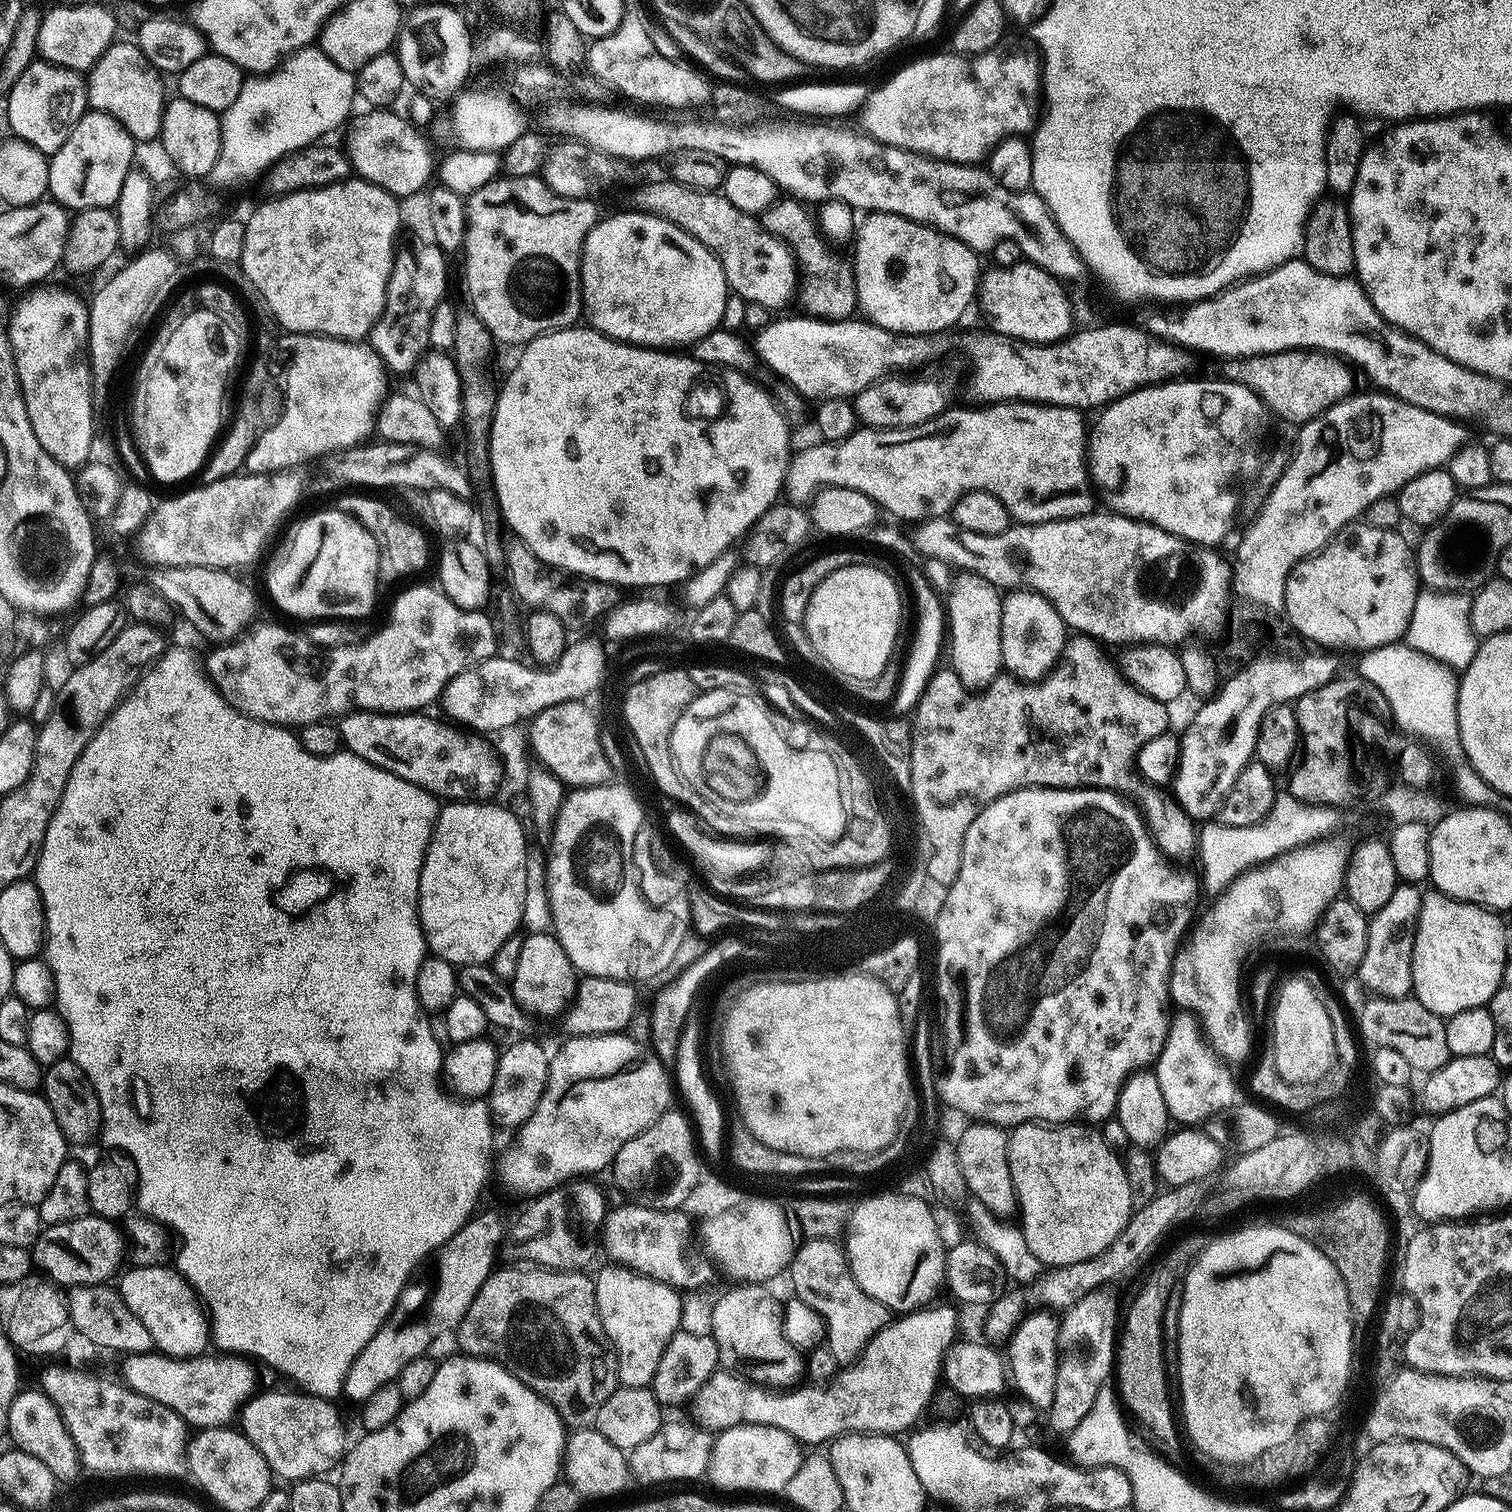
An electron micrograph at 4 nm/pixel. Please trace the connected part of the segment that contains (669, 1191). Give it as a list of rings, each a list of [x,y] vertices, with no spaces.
[[[683,1111],[663,1112],[650,1127],[639,1132],[618,1150],[610,1165],[612,1180],[629,1196],[633,1205],[657,1210],[673,1210],[687,1201],[690,1190],[701,1179],[701,1157],[693,1125]]]

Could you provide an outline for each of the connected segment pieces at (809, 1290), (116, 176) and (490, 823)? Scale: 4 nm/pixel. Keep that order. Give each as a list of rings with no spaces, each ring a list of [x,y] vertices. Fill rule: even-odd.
[[[805,1239],[792,1255],[790,1273],[795,1299],[810,1306],[824,1320],[826,1347],[840,1366],[853,1364],[868,1341],[890,1322],[890,1309],[870,1298],[854,1278],[843,1247],[836,1240]]]
[[[85,111],[70,138],[62,142],[57,152],[51,153],[48,161],[51,199],[68,210],[112,208],[120,197],[126,174],[133,171],[132,155],[136,148],[137,141],[110,114]]]
[[[448,802],[439,809],[436,825],[428,848],[424,852],[424,865],[420,875],[420,925],[424,931],[427,951],[433,956],[450,962],[453,966],[462,964],[488,964],[498,954],[502,942],[517,935],[520,923],[524,920],[524,903],[528,900],[528,840],[524,837],[525,825],[506,806],[500,808],[496,802]]]

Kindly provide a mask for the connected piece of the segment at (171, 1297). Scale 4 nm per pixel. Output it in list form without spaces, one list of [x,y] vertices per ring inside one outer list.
[[[132,1266],[129,1269],[119,1277],[118,1291],[138,1322],[150,1330],[153,1345],[165,1356],[185,1358],[201,1355],[207,1349],[204,1347],[210,1344],[210,1316],[188,1279],[172,1266]]]

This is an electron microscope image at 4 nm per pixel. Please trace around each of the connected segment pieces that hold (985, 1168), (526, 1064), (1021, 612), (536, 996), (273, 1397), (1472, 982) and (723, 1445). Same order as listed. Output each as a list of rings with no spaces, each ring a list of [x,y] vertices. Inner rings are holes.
[[[983,1122],[969,1123],[969,1128],[955,1141],[958,1162],[961,1164],[962,1177],[970,1196],[986,1206],[986,1209],[999,1218],[1015,1217],[1018,1212],[1014,1182],[1010,1178],[1008,1161],[1008,1137],[1005,1129],[995,1124]]]
[[[516,1040],[496,1057],[496,1073],[486,1103],[493,1125],[497,1129],[518,1130],[534,1114],[548,1081],[549,1053],[536,1040]]]
[[[1012,590],[1003,597],[1002,664],[1016,679],[1025,682],[1043,679],[1064,653],[1064,632],[1066,633],[1066,625],[1058,610],[1054,610],[1054,606],[1040,593]]]
[[[551,931],[532,932],[520,940],[518,954],[518,970],[514,970],[514,978],[510,987],[521,1011],[529,1017],[559,1017],[572,1004],[578,985],[578,973],[572,967],[566,950],[557,942]]]
[[[299,1391],[292,1392],[264,1392],[252,1396],[238,1416],[238,1428],[243,1432],[249,1442],[266,1458],[268,1467],[277,1477],[280,1476],[287,1482],[299,1482],[305,1478],[316,1478],[327,1468],[335,1469],[343,1461],[350,1439],[344,1433],[344,1420],[340,1412],[335,1408],[333,1401],[328,1398],[301,1394]]]
[[[1425,891],[1420,902],[1420,913],[1416,919],[1416,935],[1412,938],[1412,992],[1415,1000],[1422,1002],[1422,1006],[1426,1006],[1426,1010],[1445,1018],[1458,1014],[1462,1010],[1485,1007],[1491,1001],[1494,993],[1500,988],[1500,983],[1504,977],[1504,965],[1509,963],[1510,960],[1510,956],[1508,956],[1508,940],[1504,937],[1504,924],[1500,920],[1503,919],[1487,908],[1479,908],[1476,904],[1467,904],[1461,900],[1455,900],[1445,896],[1443,892]]]
[[[739,1424],[713,1439],[706,1480],[724,1492],[783,1493],[790,1478],[794,1478],[801,1459],[800,1441],[786,1434],[786,1430],[761,1424]]]

